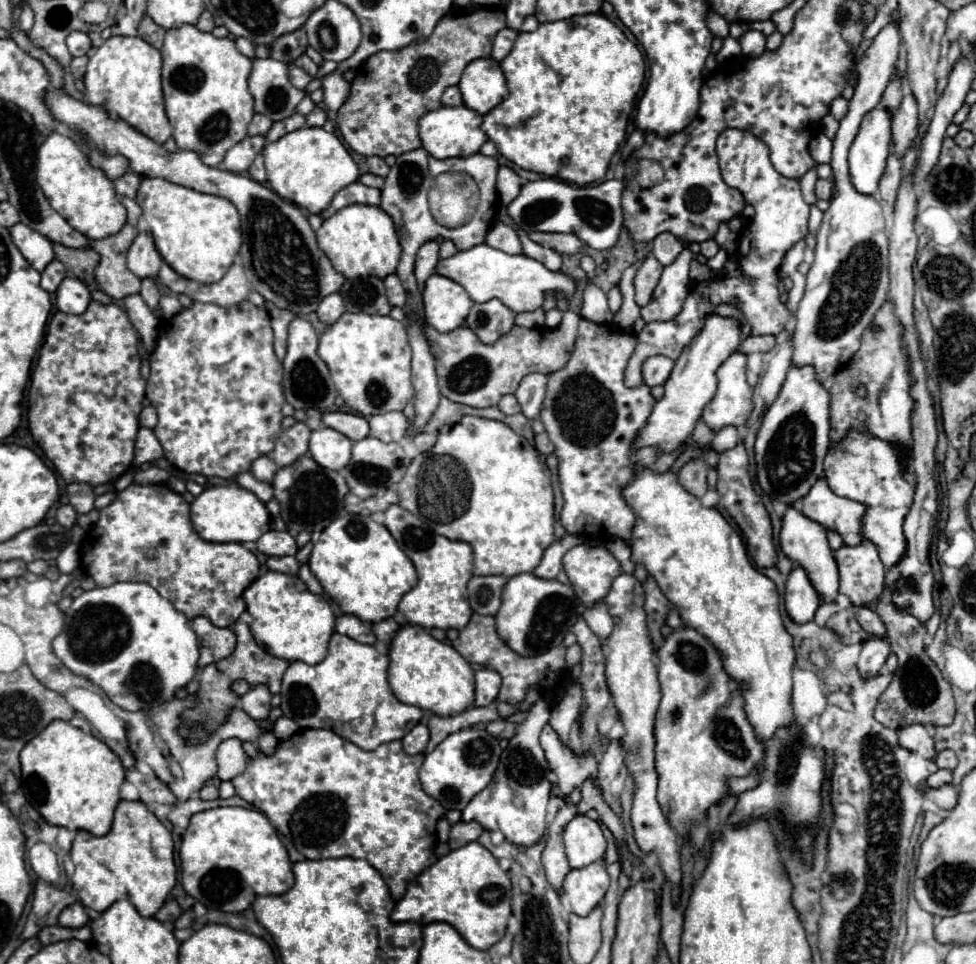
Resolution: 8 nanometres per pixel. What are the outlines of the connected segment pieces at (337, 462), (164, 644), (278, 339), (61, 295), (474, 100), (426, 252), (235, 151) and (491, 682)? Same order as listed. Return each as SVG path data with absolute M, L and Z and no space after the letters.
M319 428L311 432L309 454L319 466L329 470L341 470L351 458L353 442L333 428Z
M119 582L107 588L93 588L73 600L65 612L63 632L53 640L53 652L67 670L97 684L113 704L129 712L139 712L169 702L177 690L195 680L199 642L191 620L179 614L155 588L145 582Z
M267 302L267 310L271 314L271 326L275 332L275 354L279 360L283 360L283 354L287 352L287 326L295 318L289 310L279 310L271 302Z
M67 276L57 290L55 302L57 308L65 314L83 314L91 302L91 292L81 280Z
M493 58L471 62L459 80L459 90L463 94L463 104L479 114L487 114L509 94L501 66Z
M431 240L425 242L419 252L417 252L417 262L415 262L415 278L417 278L417 288L419 292L425 290L425 282L427 278L435 272L439 262L439 242Z
M253 136L253 138L241 140L239 144L235 144L235 146L225 154L225 160L223 160L221 168L231 170L231 172L237 172L237 174L247 172L249 166L253 164L255 156L257 156L259 152L263 152L265 144L267 144L265 136Z
M481 668L475 674L475 706L489 706L499 694L501 678L491 668Z

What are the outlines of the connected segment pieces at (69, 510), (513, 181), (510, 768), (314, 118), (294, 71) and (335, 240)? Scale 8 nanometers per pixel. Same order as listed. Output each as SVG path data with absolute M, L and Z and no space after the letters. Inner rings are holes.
M63 504L63 506L59 506L55 520L57 520L57 524L61 524L65 528L71 528L75 524L75 520L77 520L77 512L73 510L73 506Z
M507 166L499 168L497 192L499 192L499 200L503 206L507 206L511 200L515 200L521 192L521 178Z
M537 700L525 722L517 724L515 736L509 740L509 748L503 750L499 768L485 790L481 790L463 810L465 822L479 822L485 830L499 830L503 836L517 846L533 846L547 828L547 802L551 794L551 782L547 780L549 764L543 748L539 746L539 732L549 722L549 704Z
M315 106L315 110L311 114L307 114L307 126L323 126L325 120L327 120L327 114L319 106Z
M289 64L289 78L291 78L291 84L293 84L295 88L301 88L301 90L305 90L305 86L311 82L311 78L307 76L307 72L301 70L301 68L295 66L295 64Z
M361 204L341 208L337 214L323 220L321 228L317 230L317 242L335 270L339 270L339 274L343 274L347 280L363 276L375 276L383 280L395 272L401 254L393 220L381 208Z

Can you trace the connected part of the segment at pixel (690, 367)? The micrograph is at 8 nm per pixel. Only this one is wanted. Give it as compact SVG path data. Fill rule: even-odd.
M709 314L705 318L703 330L691 340L689 346L683 348L683 354L679 360L675 360L675 368L665 382L665 394L661 400L657 400L645 428L641 430L639 438L635 440L635 446L661 446L661 450L671 452L679 444L687 442L691 436L695 422L701 418L703 408L707 402L715 396L717 390L717 368L727 360L727 356L739 348L741 342L741 326L737 318L723 318L719 314Z

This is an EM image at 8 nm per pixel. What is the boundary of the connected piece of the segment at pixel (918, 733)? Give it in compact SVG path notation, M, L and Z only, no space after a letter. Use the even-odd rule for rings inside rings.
M911 724L911 726L903 728L903 730L899 730L899 744L903 748L923 756L925 760L933 760L935 754L937 754L931 732L921 724Z

